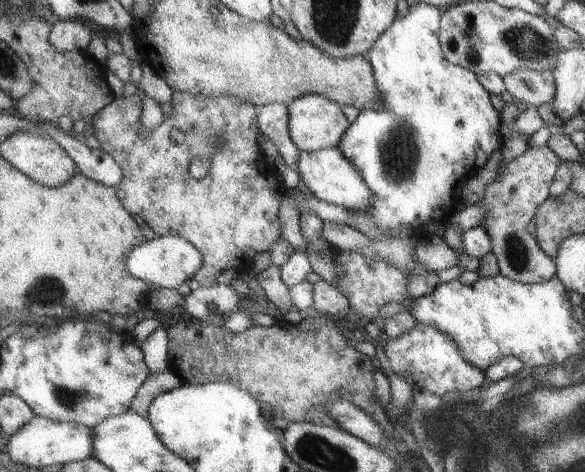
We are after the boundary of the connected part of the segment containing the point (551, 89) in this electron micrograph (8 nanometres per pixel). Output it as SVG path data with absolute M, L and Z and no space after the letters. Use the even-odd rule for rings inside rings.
M517 69L511 75L503 77L503 87L511 99L521 107L547 105L555 95L555 81L551 71L527 71Z

